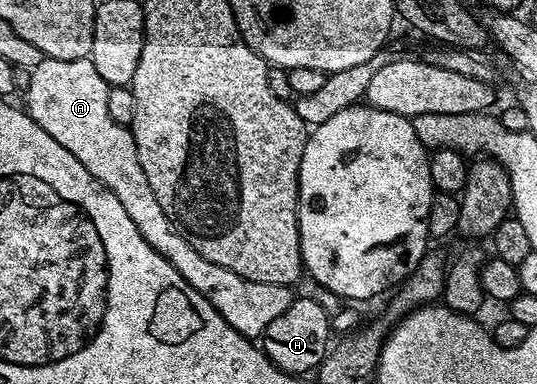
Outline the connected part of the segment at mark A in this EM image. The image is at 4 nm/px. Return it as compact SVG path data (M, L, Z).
M44 57L41 65L30 68L32 80L25 94L25 110L31 119L57 145L65 145L85 169L98 183L102 183L108 191L111 191L121 201L125 213L129 213L129 221L137 225L137 233L145 237L237 333L241 333L246 339L258 340L269 329L269 321L281 317L285 309L296 298L296 292L288 285L277 285L269 281L249 281L233 269L225 269L225 265L213 265L213 261L205 261L181 233L165 217L165 209L157 205L157 197L153 189L149 189L149 177L141 169L141 161L137 157L137 145L131 136L130 130L124 124L113 121L109 117L109 88L107 82L97 73L97 69L91 63L90 58L81 60L55 60Z

